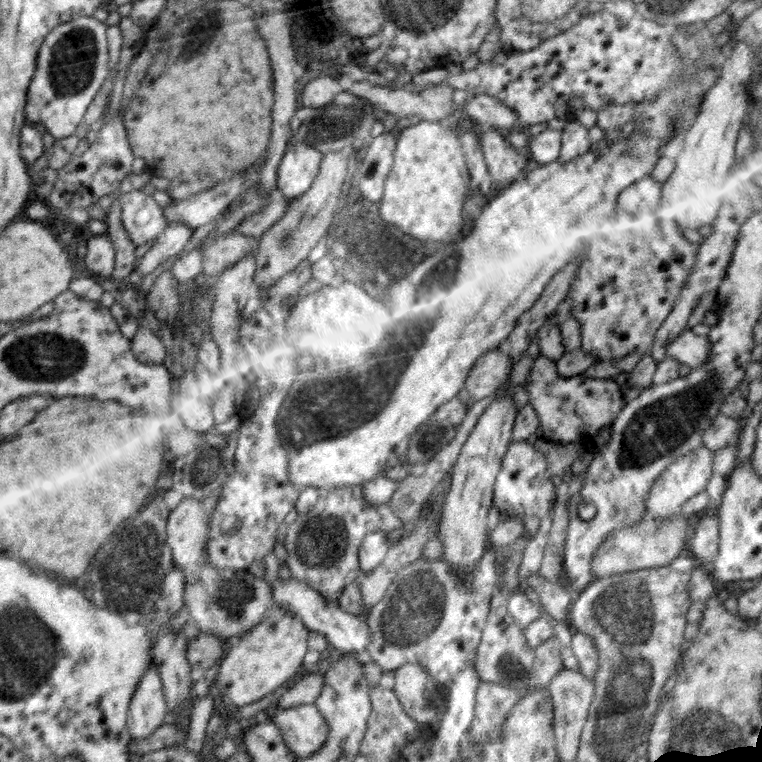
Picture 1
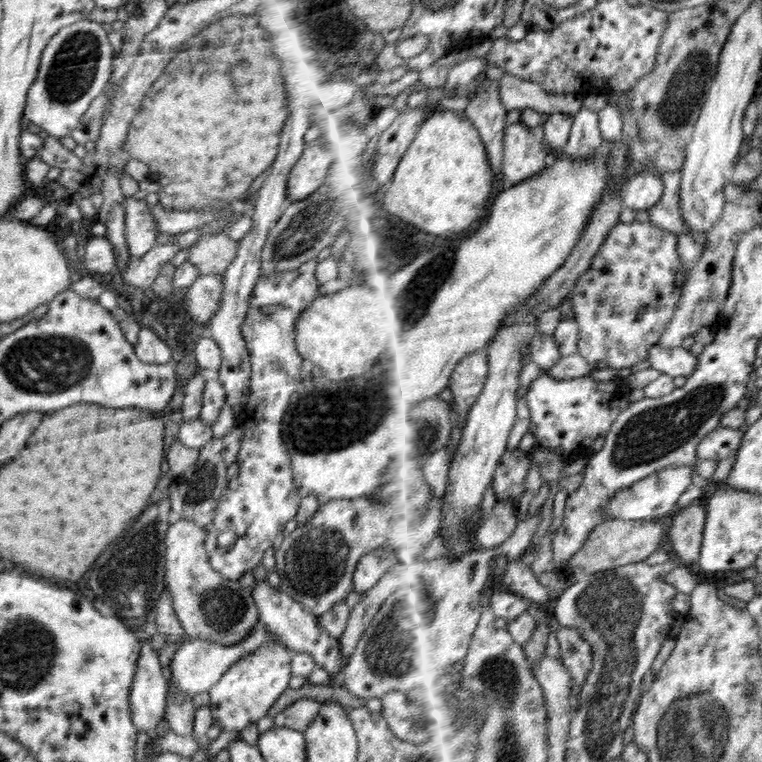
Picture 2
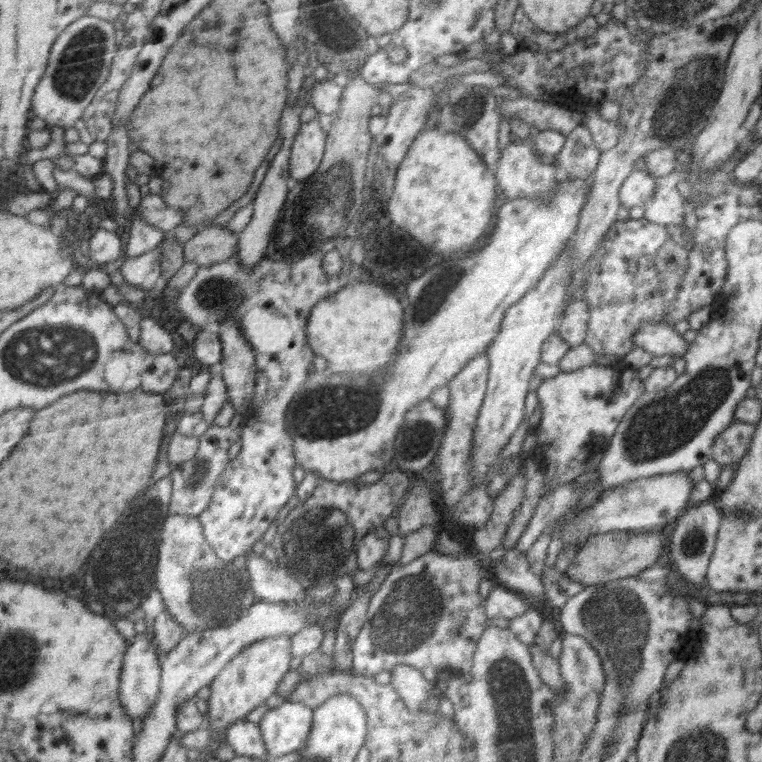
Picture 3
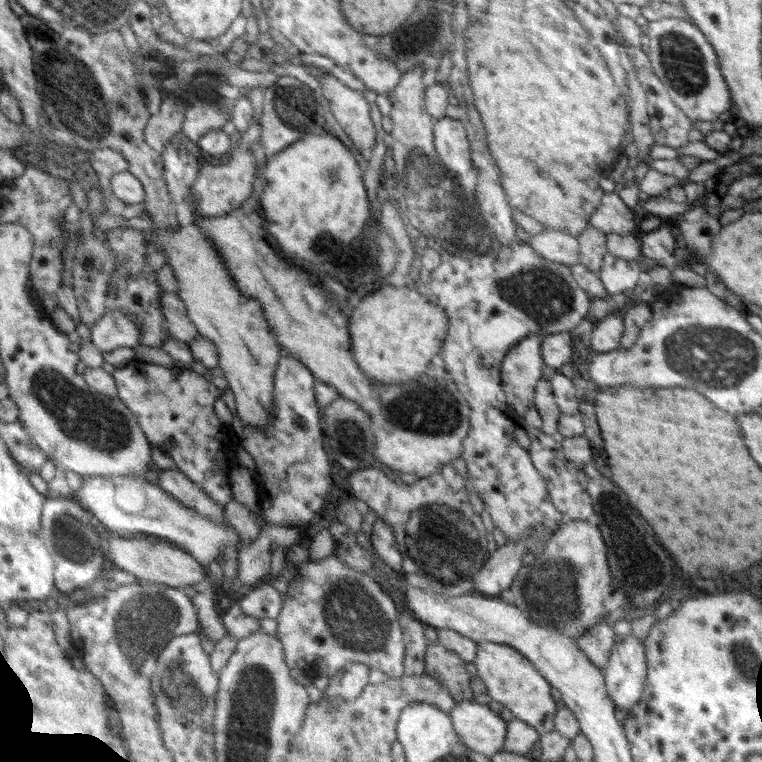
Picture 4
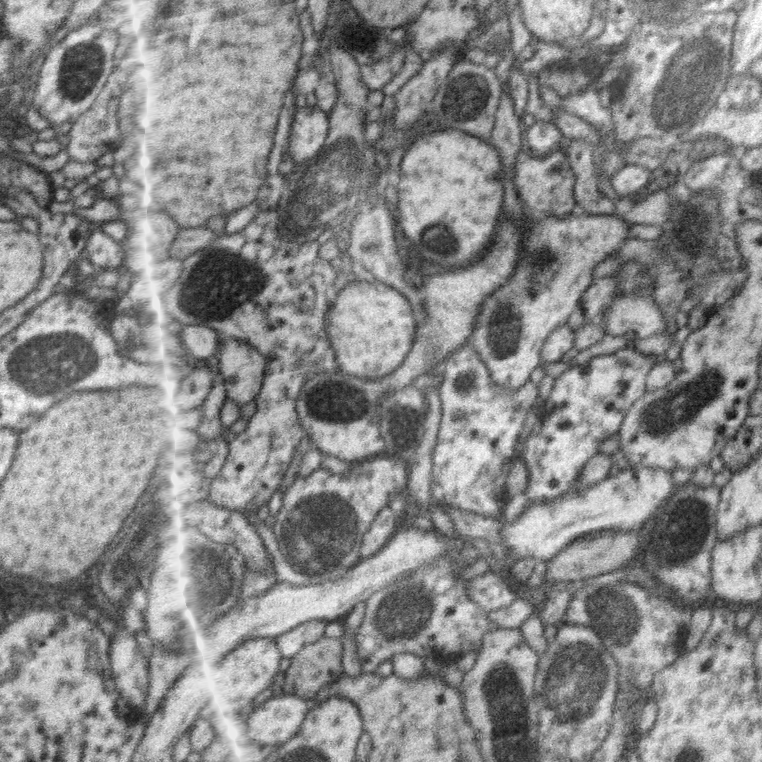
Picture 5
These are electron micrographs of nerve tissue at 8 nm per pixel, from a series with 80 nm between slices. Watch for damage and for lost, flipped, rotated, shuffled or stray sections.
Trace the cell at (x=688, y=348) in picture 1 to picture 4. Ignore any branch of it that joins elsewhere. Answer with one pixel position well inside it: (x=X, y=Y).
(x=115, y=330)

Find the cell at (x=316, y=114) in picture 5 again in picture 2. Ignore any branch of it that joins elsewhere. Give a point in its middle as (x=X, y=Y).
(x=308, y=173)

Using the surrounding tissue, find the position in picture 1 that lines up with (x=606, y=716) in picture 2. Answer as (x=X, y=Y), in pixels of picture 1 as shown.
(x=618, y=731)

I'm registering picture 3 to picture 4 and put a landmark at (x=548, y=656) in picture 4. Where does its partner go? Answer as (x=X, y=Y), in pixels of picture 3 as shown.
(x=213, y=656)

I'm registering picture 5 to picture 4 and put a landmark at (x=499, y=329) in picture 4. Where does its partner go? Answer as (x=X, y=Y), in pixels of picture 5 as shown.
(x=261, y=321)

